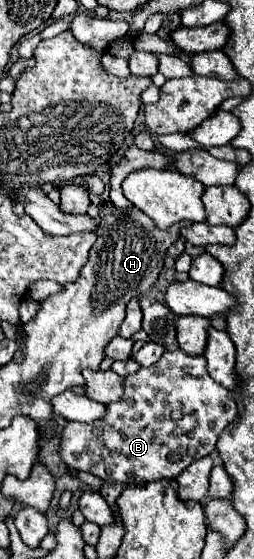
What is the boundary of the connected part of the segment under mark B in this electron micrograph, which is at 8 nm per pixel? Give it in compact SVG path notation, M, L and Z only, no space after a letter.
M166 350L162 358L136 374L126 376L120 402L108 404L108 414L102 422L82 424L68 422L60 434L60 456L74 470L84 470L100 476L104 482L150 482L176 478L186 466L216 450L218 434L234 420L236 404L230 402L230 392L214 382L206 370L204 356L190 356L182 350Z

